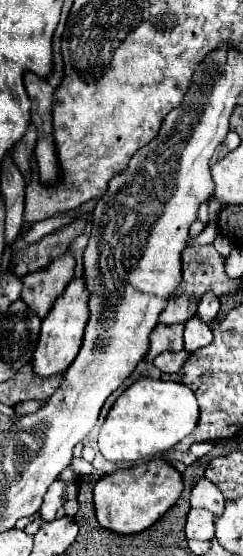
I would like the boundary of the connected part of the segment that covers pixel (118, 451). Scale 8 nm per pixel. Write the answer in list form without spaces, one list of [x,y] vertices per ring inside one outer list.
[[[141,377],[127,387],[111,407],[99,431],[99,451],[107,461],[139,461],[159,457],[187,437],[199,421],[199,407],[193,391],[175,381]]]

